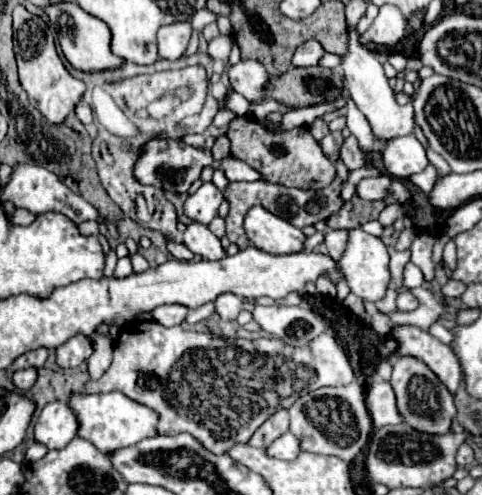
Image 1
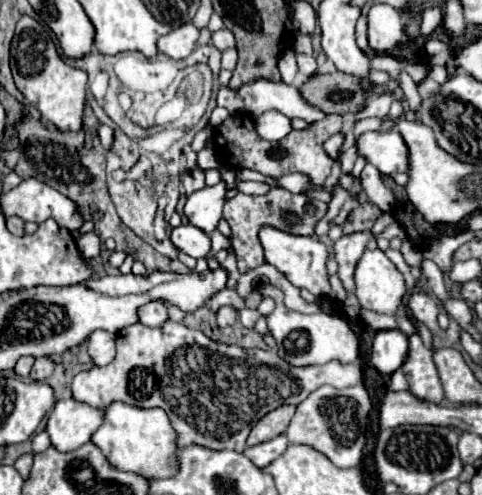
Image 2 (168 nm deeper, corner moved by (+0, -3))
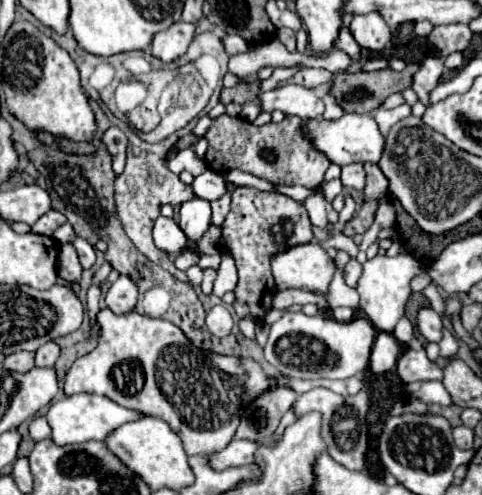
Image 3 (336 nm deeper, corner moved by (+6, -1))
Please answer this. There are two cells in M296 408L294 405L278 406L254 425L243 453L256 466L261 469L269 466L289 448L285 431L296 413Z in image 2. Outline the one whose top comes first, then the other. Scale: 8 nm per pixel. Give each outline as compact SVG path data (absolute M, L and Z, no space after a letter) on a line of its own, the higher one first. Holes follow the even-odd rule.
M282 405L262 416L248 435L247 447L257 446L257 444L270 441L285 433L294 413L296 413L296 408L297 406L294 405Z
M283 433L278 435L277 438L272 438L270 441L257 444L257 446L246 447L243 453L252 463L263 469L279 456L282 456L284 451L289 448L289 445L288 437Z

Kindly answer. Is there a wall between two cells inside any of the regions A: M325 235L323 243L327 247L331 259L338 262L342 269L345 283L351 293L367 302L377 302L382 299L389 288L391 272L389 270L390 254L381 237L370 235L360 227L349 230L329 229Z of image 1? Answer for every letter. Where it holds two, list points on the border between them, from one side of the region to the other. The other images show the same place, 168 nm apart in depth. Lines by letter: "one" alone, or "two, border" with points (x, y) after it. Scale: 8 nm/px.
A: two, border (348, 230), (343, 250), (336, 261)

